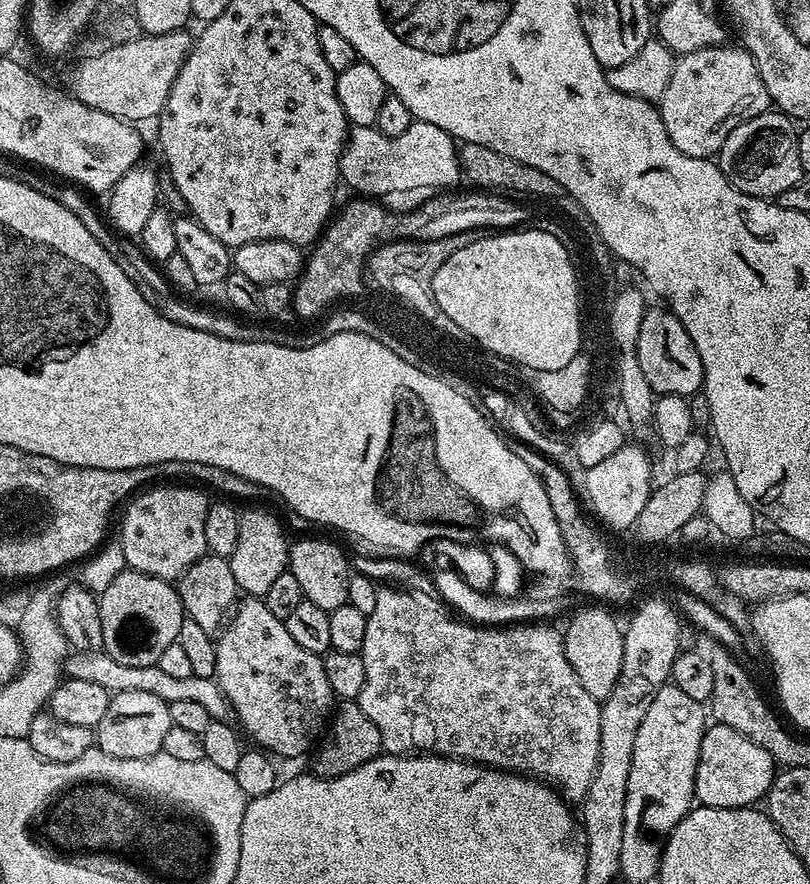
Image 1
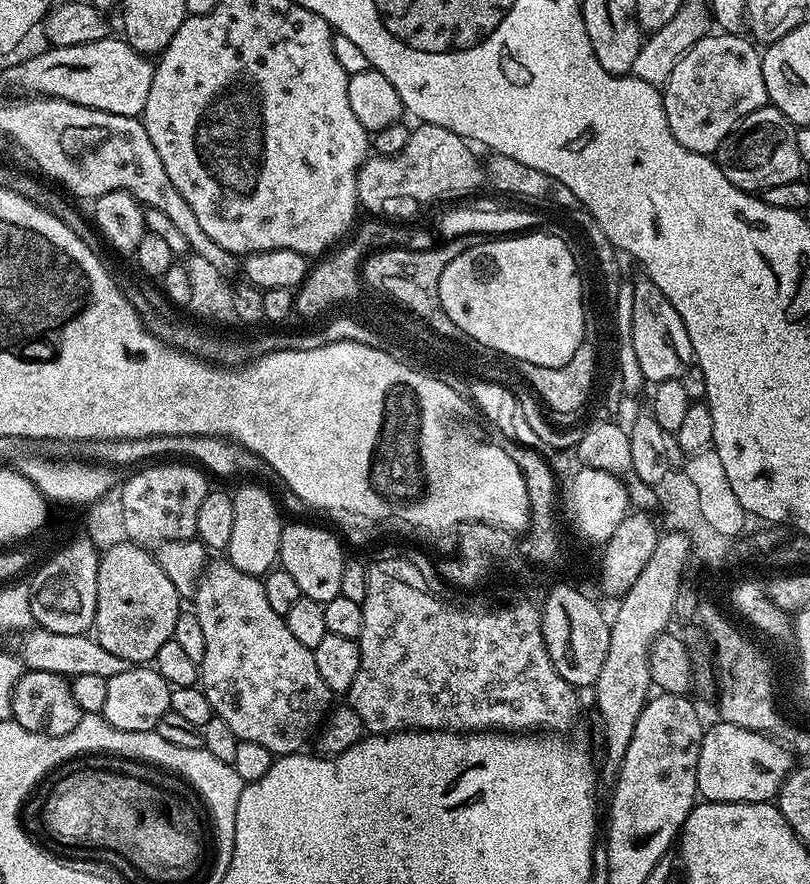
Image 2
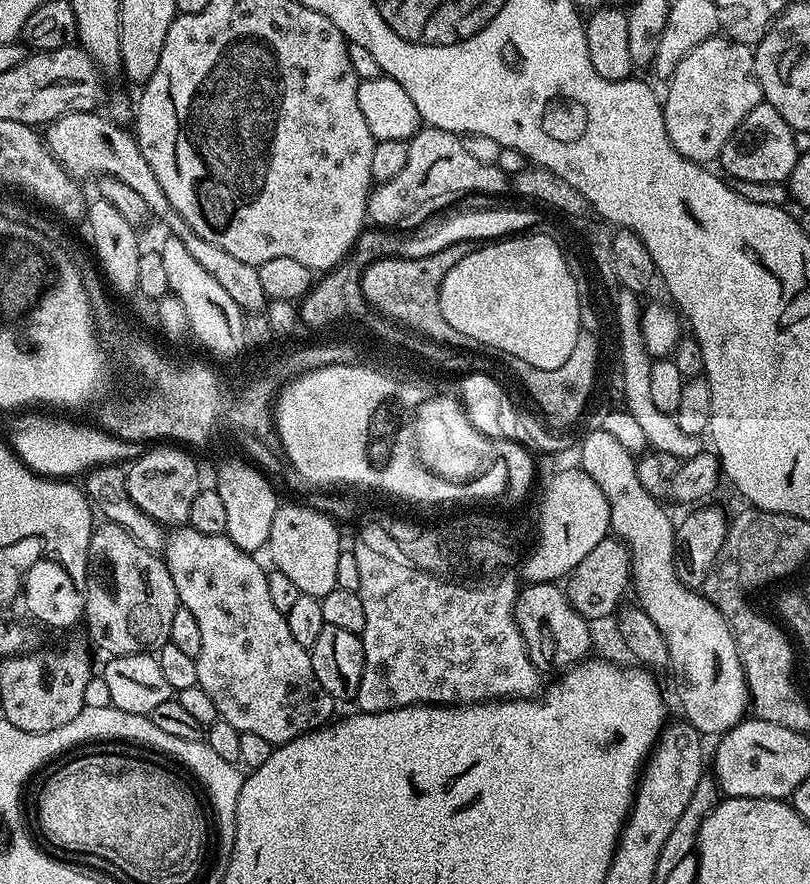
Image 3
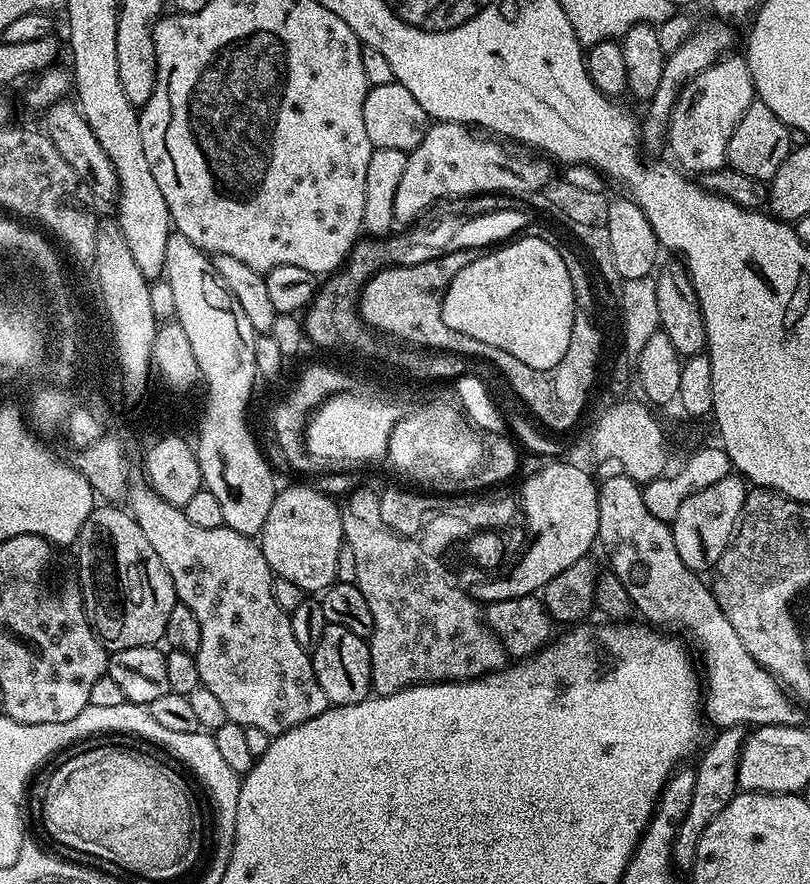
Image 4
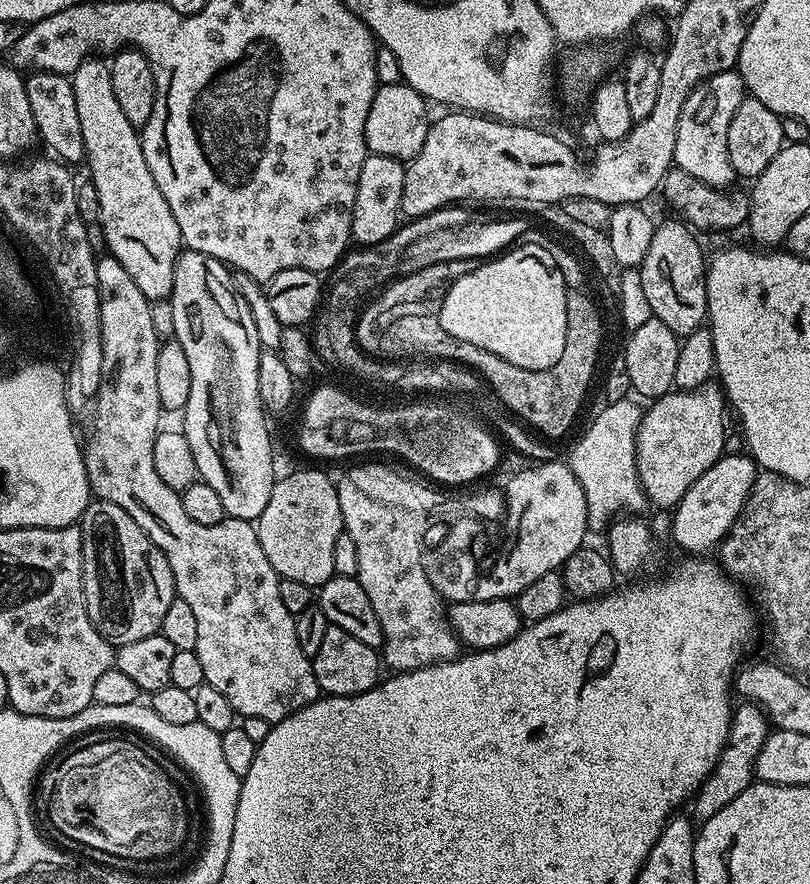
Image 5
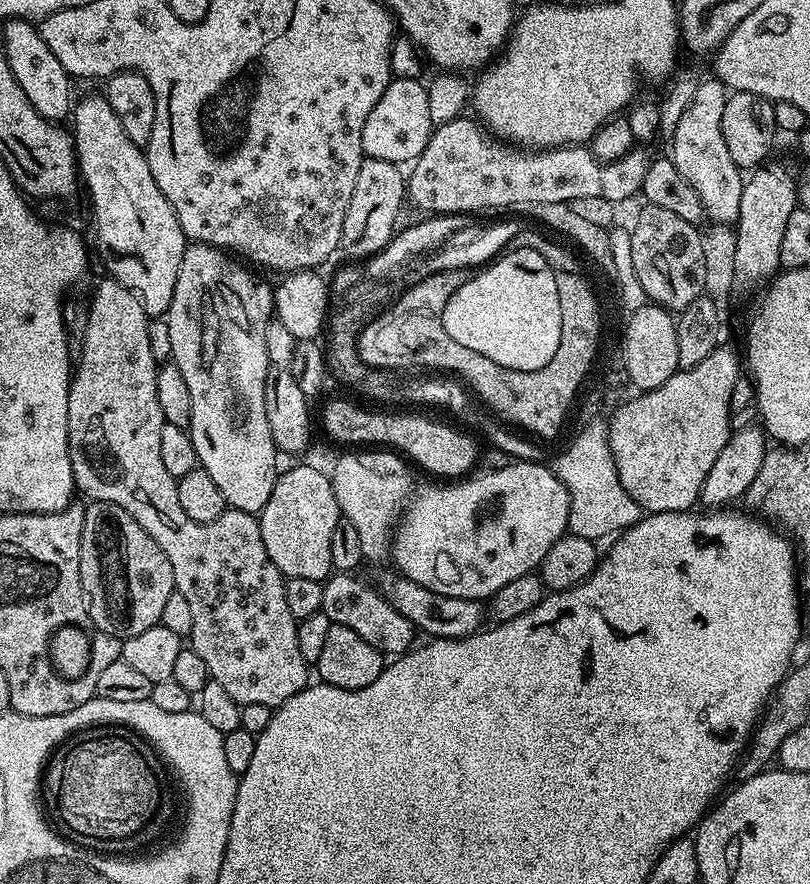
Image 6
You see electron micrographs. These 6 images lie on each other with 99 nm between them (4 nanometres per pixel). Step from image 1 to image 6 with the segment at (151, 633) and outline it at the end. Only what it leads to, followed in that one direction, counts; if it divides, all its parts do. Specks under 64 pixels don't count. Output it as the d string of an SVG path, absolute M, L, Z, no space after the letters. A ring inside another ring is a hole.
M101 500L91 501L84 510L80 581L94 626L121 642L159 624L162 609L176 587L170 558L162 546L122 506Z

